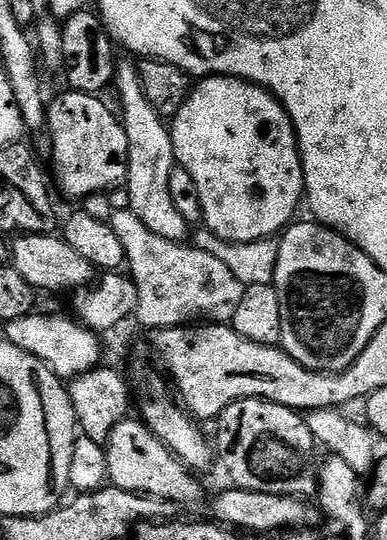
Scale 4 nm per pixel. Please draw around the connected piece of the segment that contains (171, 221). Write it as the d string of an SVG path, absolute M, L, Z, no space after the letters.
M121 58L117 62L114 80L114 92L116 91L117 97L120 98L118 118L124 124L128 138L126 207L151 232L172 242L183 244L188 239L190 224L186 217L182 217L182 213L178 213L178 205L174 205L174 197L170 189L172 172L178 167L172 133L165 116L146 97L146 89L142 89L139 66L131 58L128 59Z

